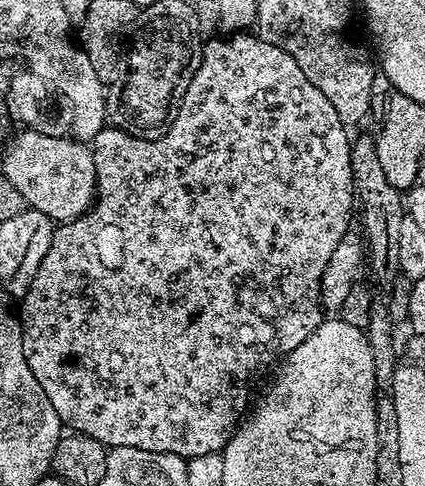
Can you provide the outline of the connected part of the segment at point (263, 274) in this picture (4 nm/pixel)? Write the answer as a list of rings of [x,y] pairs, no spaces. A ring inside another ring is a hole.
[[[234,34],[230,40],[210,40],[206,44],[206,49],[200,52],[200,59],[197,61],[194,77],[188,86],[186,96],[182,100],[180,110],[176,114],[174,124],[168,130],[166,136],[161,136],[158,140],[137,140],[135,136],[130,136],[127,132],[121,132],[116,127],[107,126],[100,134],[93,138],[92,151],[94,153],[94,165],[96,166],[96,178],[98,187],[93,205],[85,216],[79,220],[63,223],[55,227],[52,246],[48,246],[48,254],[44,254],[44,262],[32,282],[26,296],[21,297],[22,312],[20,308],[20,323],[22,325],[22,345],[24,346],[24,358],[28,362],[28,370],[32,370],[32,378],[40,386],[40,390],[48,398],[52,410],[61,418],[63,425],[71,433],[87,436],[96,442],[105,444],[107,449],[111,448],[131,448],[132,450],[151,452],[152,454],[181,456],[187,461],[196,459],[197,456],[213,456],[221,453],[226,443],[234,437],[238,431],[244,417],[247,415],[246,399],[250,396],[250,383],[265,370],[266,367],[277,365],[289,352],[296,350],[308,334],[315,332],[324,319],[324,309],[322,306],[322,279],[324,270],[328,266],[328,258],[332,258],[332,250],[340,246],[340,242],[348,235],[350,229],[350,211],[356,208],[356,193],[354,191],[354,179],[352,178],[352,162],[350,161],[351,137],[346,137],[348,132],[347,125],[340,122],[340,114],[332,107],[332,102],[304,78],[304,70],[296,66],[296,58],[292,54],[284,54],[280,46],[272,46],[264,42],[256,34]]]

